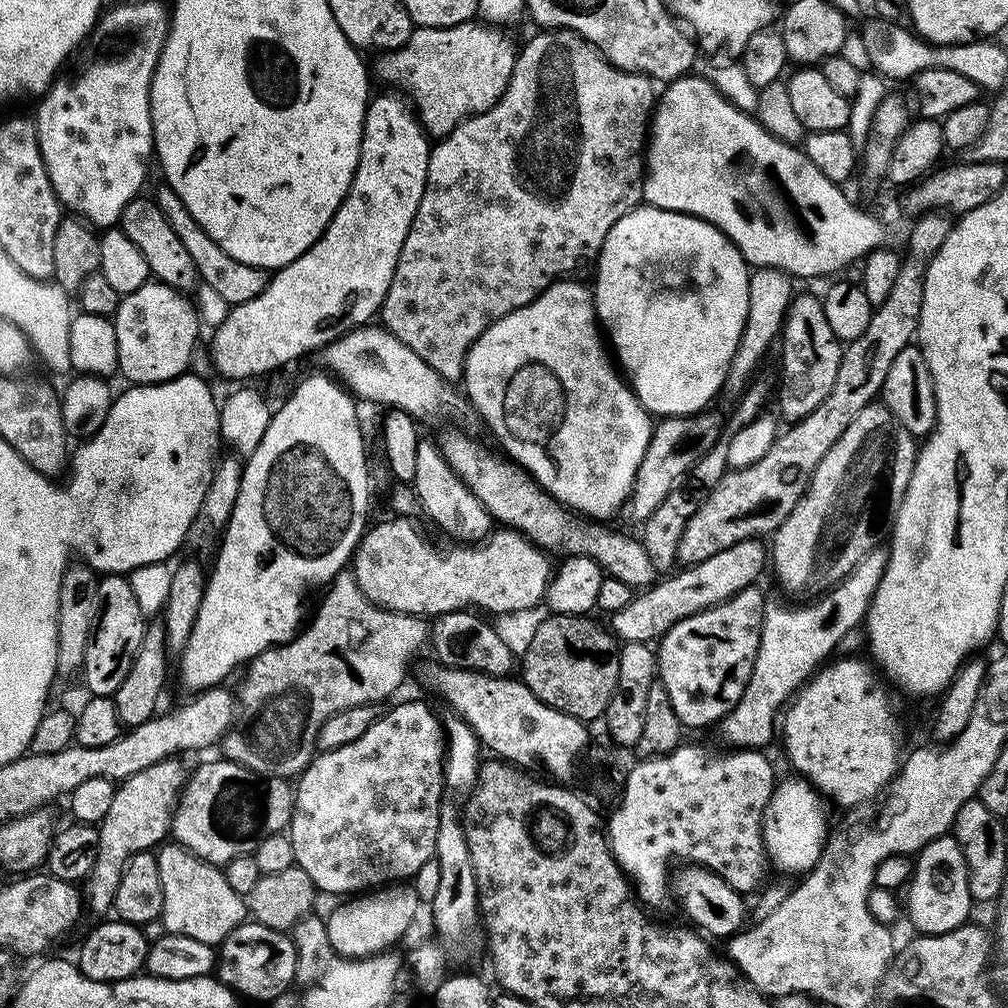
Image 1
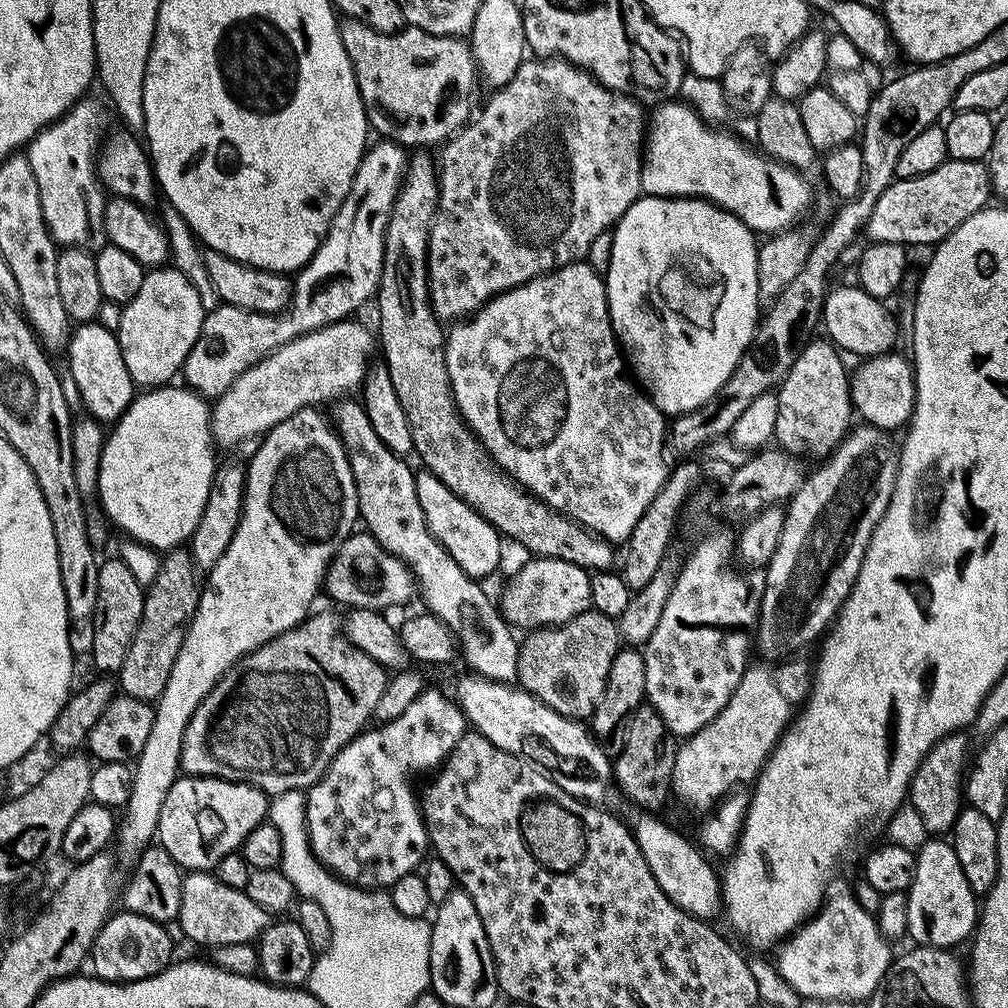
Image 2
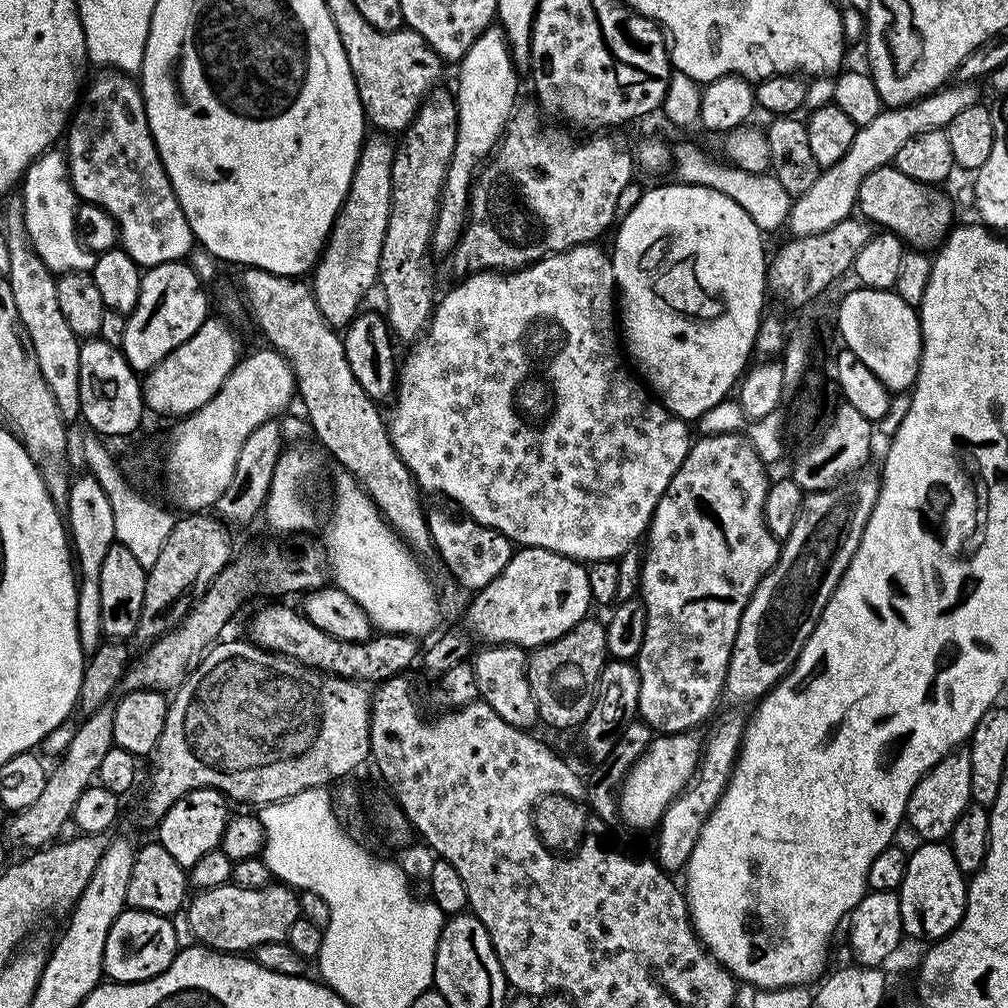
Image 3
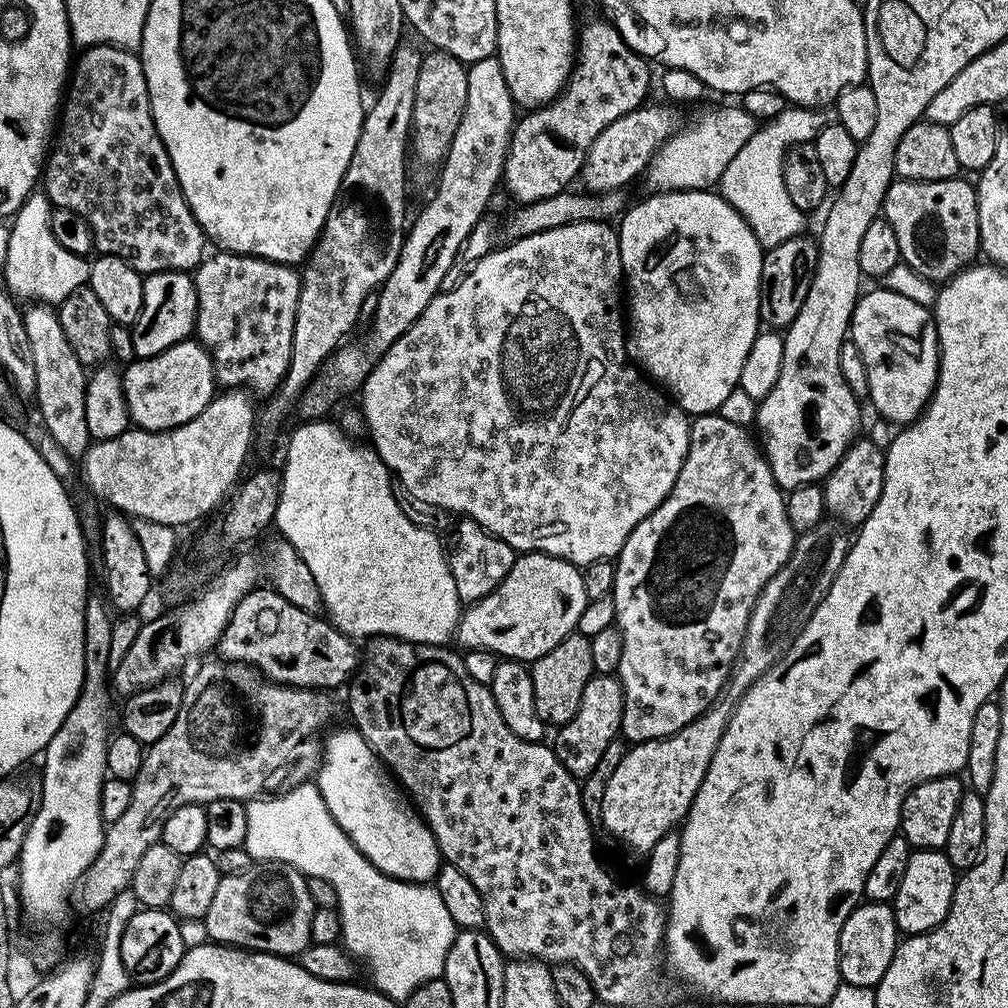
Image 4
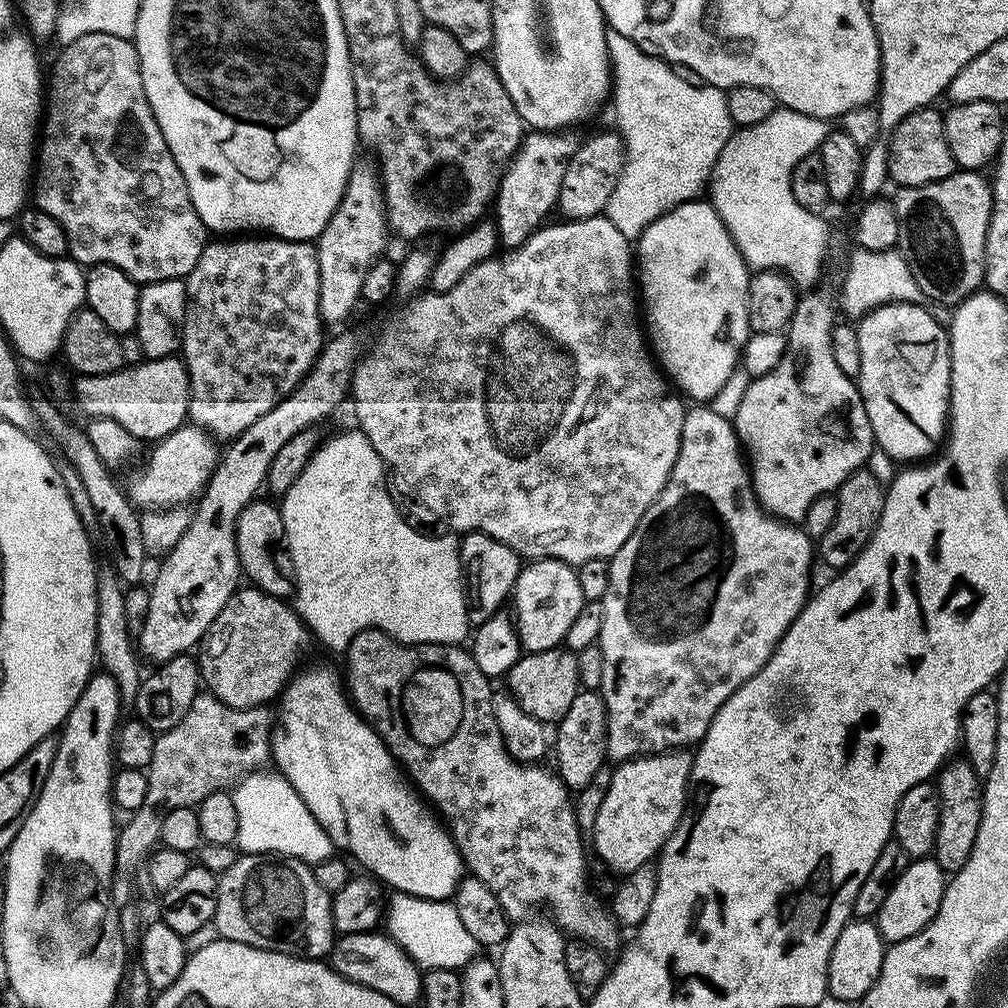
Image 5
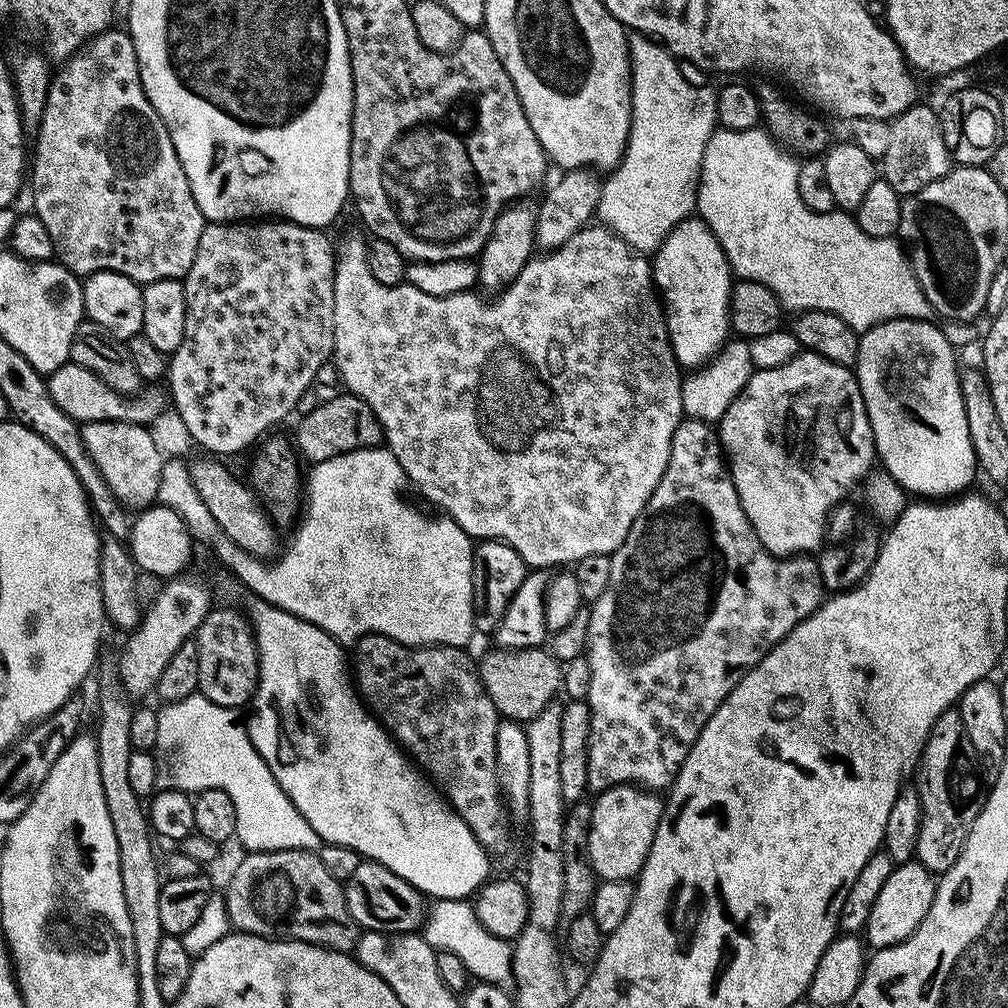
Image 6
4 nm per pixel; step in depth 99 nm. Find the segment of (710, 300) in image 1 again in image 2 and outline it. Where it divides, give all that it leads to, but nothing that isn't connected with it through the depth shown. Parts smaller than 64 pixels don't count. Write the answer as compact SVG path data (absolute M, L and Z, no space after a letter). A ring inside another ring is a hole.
M641 195L640 199L630 206L630 210L626 210L626 214L614 226L611 236L612 244L616 247L616 257L609 262L608 272L606 271L608 317L612 319L617 341L622 345L625 357L630 361L631 367L632 364L636 367L635 379L644 380L643 391L656 403L657 408L669 417L675 418L681 412L692 412L695 408L701 408L715 392L719 392L726 378L734 374L734 366L740 361L744 351L752 345L752 339L762 315L762 305L758 294L757 237L738 217L730 214L725 208L718 208L707 202L701 203L696 198L646 195Z

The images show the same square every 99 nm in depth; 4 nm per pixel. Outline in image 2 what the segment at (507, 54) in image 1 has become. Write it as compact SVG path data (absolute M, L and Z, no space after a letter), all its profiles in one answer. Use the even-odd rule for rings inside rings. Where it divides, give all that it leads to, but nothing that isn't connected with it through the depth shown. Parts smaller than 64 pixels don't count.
M344 16L343 19L339 21L339 25L342 46L346 50L346 58L350 58L350 66L354 70L358 94L364 103L364 113L368 119L369 129L371 129L377 137L392 140L394 143L408 150L426 150L430 148L430 144L440 146L451 140L461 128L465 127L465 125L473 119L474 111L472 112L472 103L476 100L478 73L476 70L476 59L472 57L472 45L467 39L458 36L435 36L426 30L411 26L405 26L398 32L379 32L349 16Z

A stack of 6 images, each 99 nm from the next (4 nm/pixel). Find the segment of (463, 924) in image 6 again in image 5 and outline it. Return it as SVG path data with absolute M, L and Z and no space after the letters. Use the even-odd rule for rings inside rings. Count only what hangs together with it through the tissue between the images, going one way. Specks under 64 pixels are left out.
M396 894L393 897L392 909L388 912L387 935L399 945L404 955L421 969L455 968L458 970L477 955L478 945L462 927L462 922L458 919L458 910L448 900L423 900L421 896L403 894Z

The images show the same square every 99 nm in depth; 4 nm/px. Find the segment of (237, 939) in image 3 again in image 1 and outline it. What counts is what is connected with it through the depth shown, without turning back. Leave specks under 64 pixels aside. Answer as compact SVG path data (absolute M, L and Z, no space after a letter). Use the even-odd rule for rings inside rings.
M175 842L165 843L156 852L156 861L158 874L162 874L164 901L160 920L165 933L177 932L198 938L198 942L218 946L239 924L245 923L245 897L230 890L230 882L226 882L223 871L217 865L199 860L195 854Z

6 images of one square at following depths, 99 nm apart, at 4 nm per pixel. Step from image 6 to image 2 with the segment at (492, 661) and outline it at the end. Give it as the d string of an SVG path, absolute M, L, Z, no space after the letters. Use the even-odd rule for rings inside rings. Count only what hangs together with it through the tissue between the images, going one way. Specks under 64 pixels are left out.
M587 610L564 624L539 627L529 631L525 636L528 637L520 640L520 653L518 654L516 679L519 687L529 692L534 698L538 698L546 706L550 706L550 710L558 710L558 714L568 716L572 720L587 721L606 690L610 662L614 662L616 653L622 647L617 621L601 612Z

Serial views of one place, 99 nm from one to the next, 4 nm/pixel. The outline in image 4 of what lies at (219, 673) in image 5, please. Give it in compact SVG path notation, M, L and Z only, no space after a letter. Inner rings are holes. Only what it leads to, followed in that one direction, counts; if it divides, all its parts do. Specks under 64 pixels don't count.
M257 586L234 606L226 630L220 635L218 652L234 664L247 664L275 684L333 690L343 689L356 673L356 644L353 637L339 632L323 615L290 606L270 586Z

